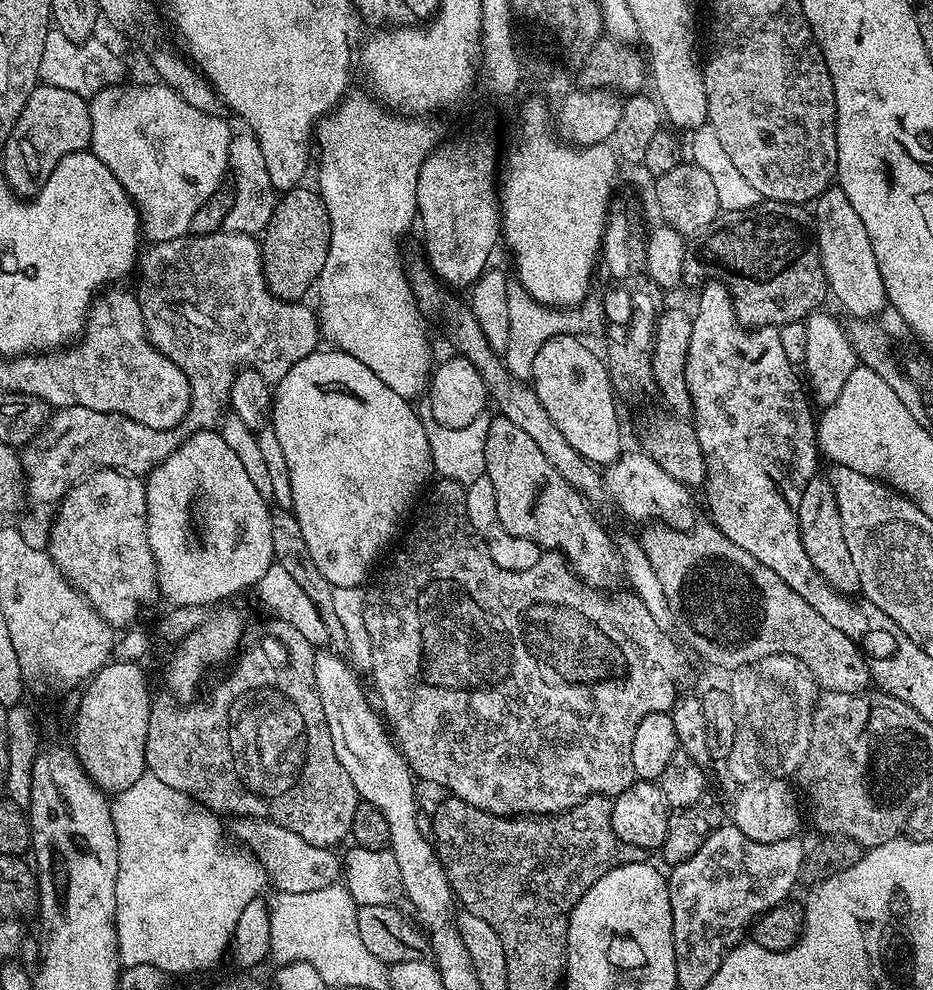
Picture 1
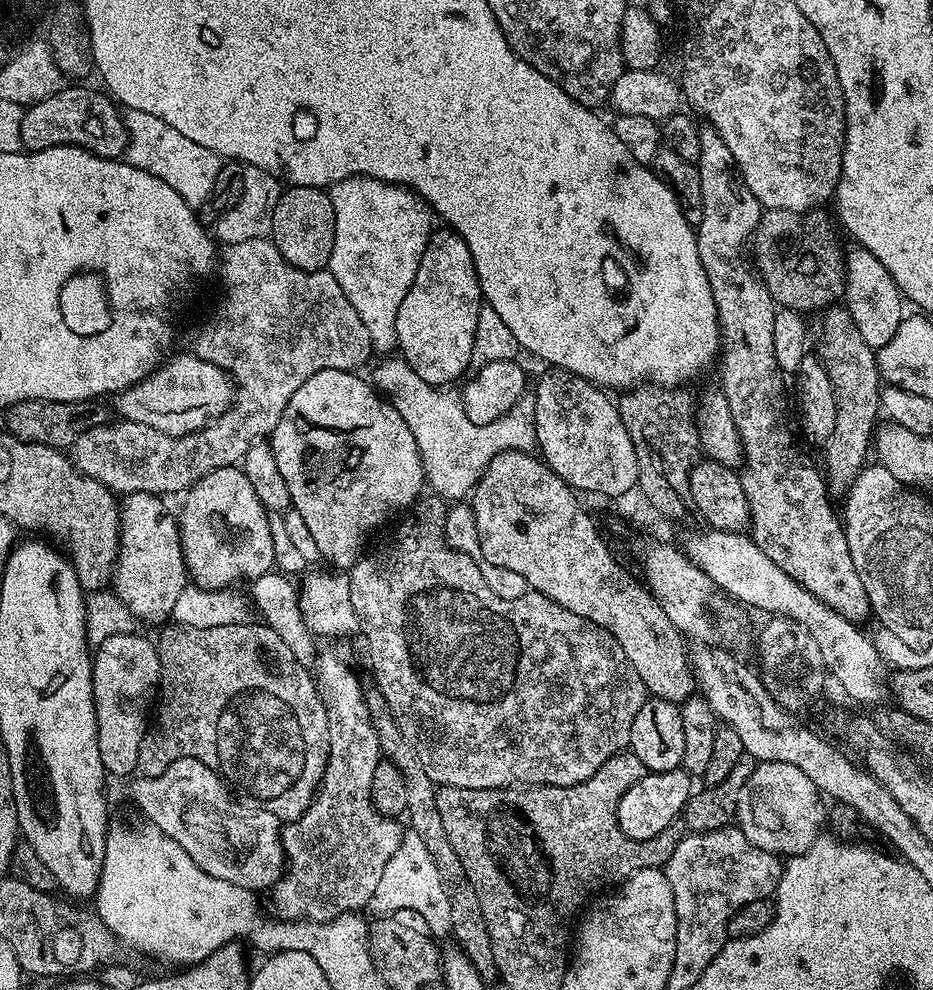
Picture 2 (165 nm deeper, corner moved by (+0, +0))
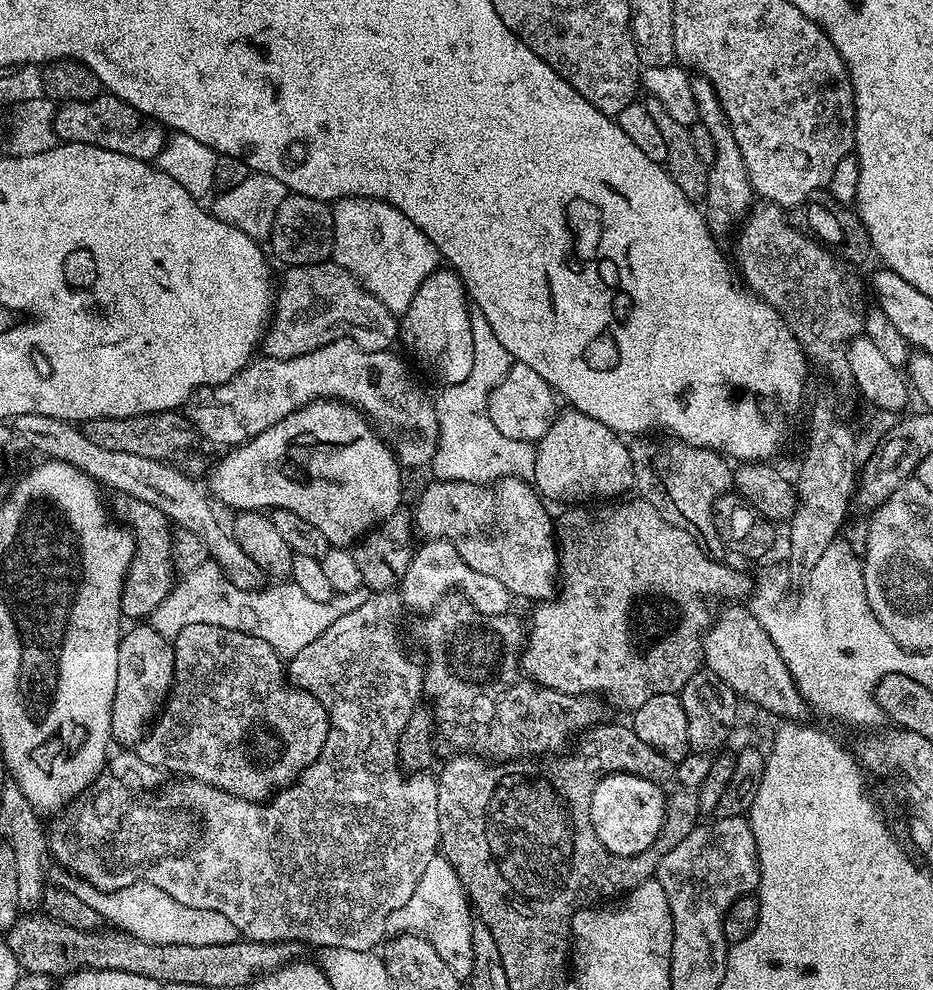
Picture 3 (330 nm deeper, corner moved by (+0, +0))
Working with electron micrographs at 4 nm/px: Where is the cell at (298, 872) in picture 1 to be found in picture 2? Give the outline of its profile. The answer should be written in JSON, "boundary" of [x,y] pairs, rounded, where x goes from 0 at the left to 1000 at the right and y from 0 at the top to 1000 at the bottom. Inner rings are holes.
{"boundary":[[[196,764],[182,770],[174,782],[147,783],[141,790],[141,808],[154,823],[151,825],[174,838],[178,846],[191,851],[221,883],[273,902],[279,897],[290,898],[304,884],[307,866],[301,828],[288,820],[258,815],[247,803],[244,793],[221,770]]]}

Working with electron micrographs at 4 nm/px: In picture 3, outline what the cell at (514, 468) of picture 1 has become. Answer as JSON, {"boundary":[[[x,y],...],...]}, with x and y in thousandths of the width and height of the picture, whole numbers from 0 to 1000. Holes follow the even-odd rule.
{"boundary":[[[542,481],[538,485],[529,485],[526,489],[505,489],[504,487],[489,487],[489,488],[479,488],[479,487],[463,487],[463,490],[460,493],[454,493],[450,497],[450,502],[446,505],[446,513],[444,512],[444,533],[448,538],[451,537],[451,542],[458,543],[460,545],[481,545],[488,554],[491,556],[491,560],[495,564],[495,568],[499,568],[499,572],[504,572],[504,576],[512,576],[512,580],[521,580],[524,584],[534,584],[534,588],[538,588],[538,592],[542,592],[542,596],[547,596],[550,600],[550,603],[556,604],[557,602],[562,606],[570,606],[569,608],[586,608],[597,601],[598,598],[598,583],[600,582],[600,560],[598,557],[598,551],[594,540],[594,525],[589,520],[587,522],[587,517],[582,513],[584,510],[581,508],[581,502],[578,497],[574,496],[573,492],[567,486],[557,485],[554,481]]]}

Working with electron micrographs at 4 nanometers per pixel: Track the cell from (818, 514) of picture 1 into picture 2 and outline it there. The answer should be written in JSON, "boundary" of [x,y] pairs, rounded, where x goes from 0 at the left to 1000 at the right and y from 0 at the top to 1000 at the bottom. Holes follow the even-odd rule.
{"boundary":[[[893,309],[879,321],[877,361],[885,381],[890,384],[897,408],[894,436],[881,451],[881,457],[883,457],[881,473],[885,478],[889,498],[905,499],[915,487],[915,483],[928,472],[926,460],[929,457],[931,460],[937,448],[937,433],[941,428],[939,419],[942,421],[945,416],[943,410],[945,383],[940,368],[940,357],[920,337],[920,331],[908,311]]]}

